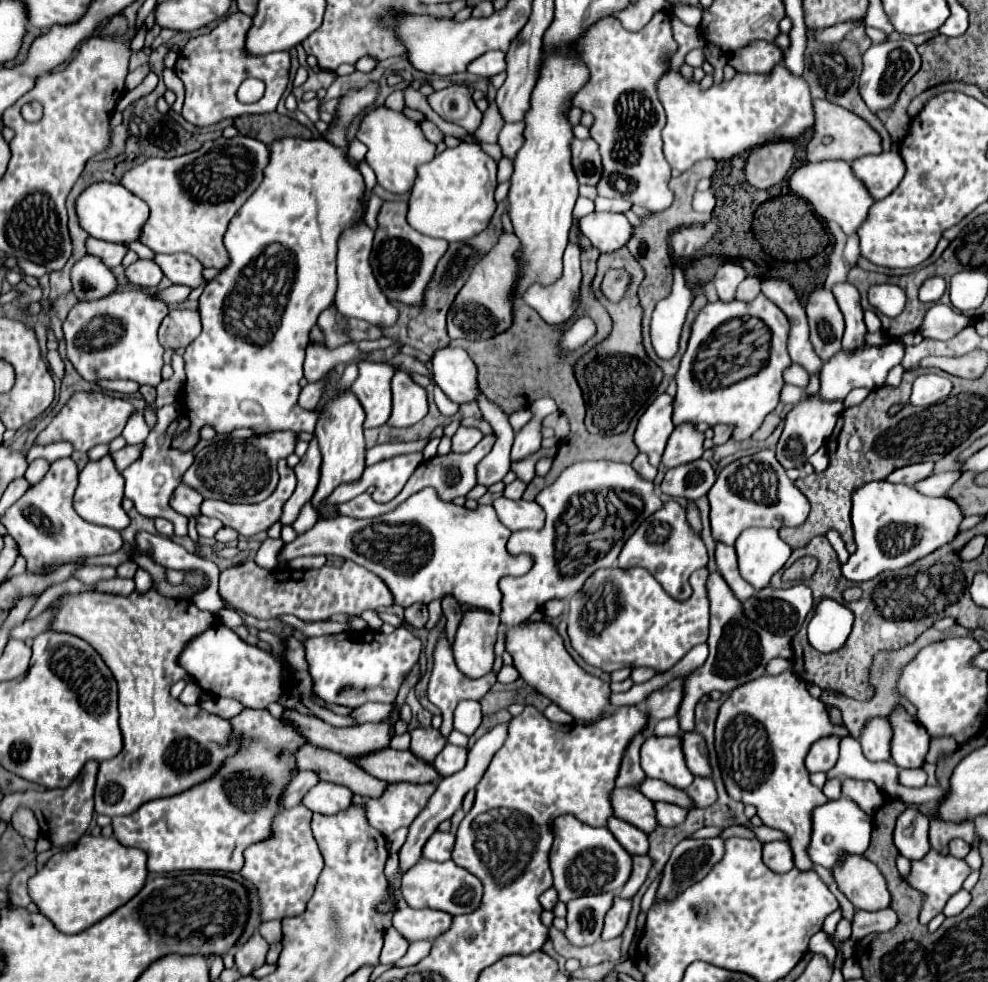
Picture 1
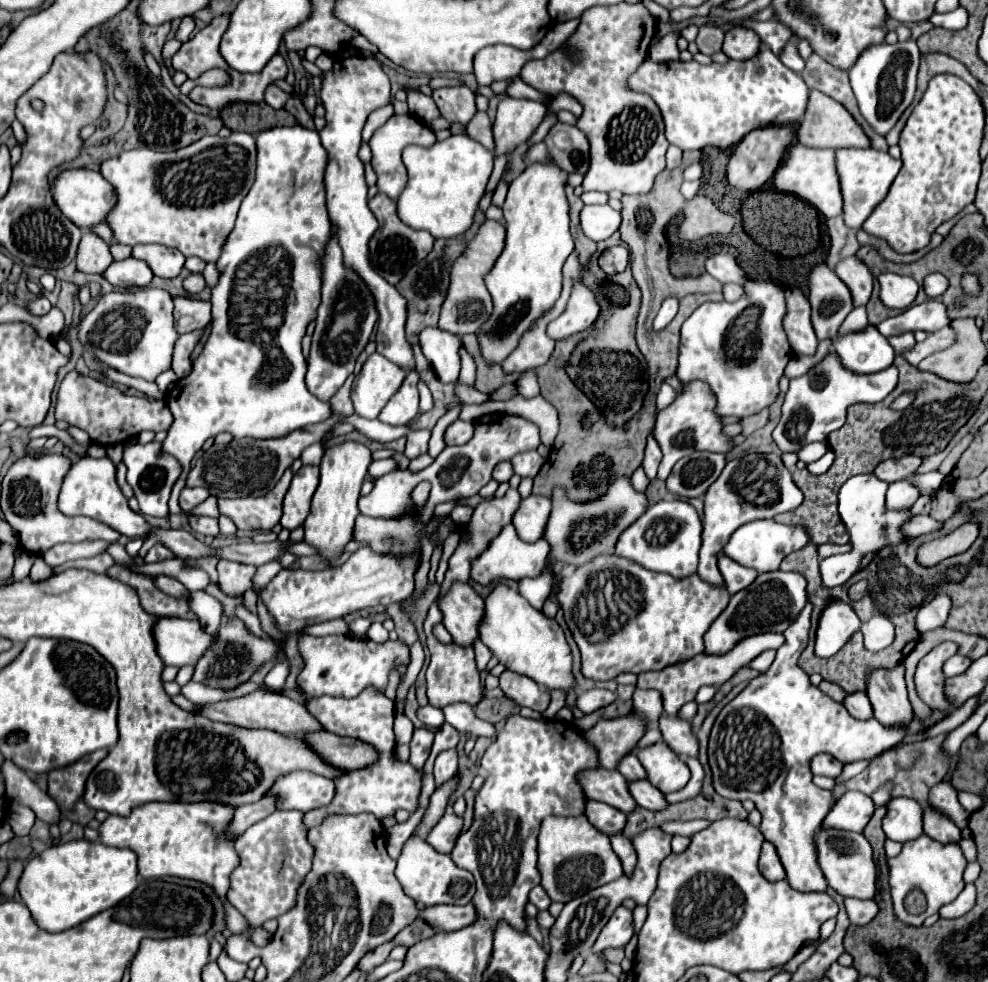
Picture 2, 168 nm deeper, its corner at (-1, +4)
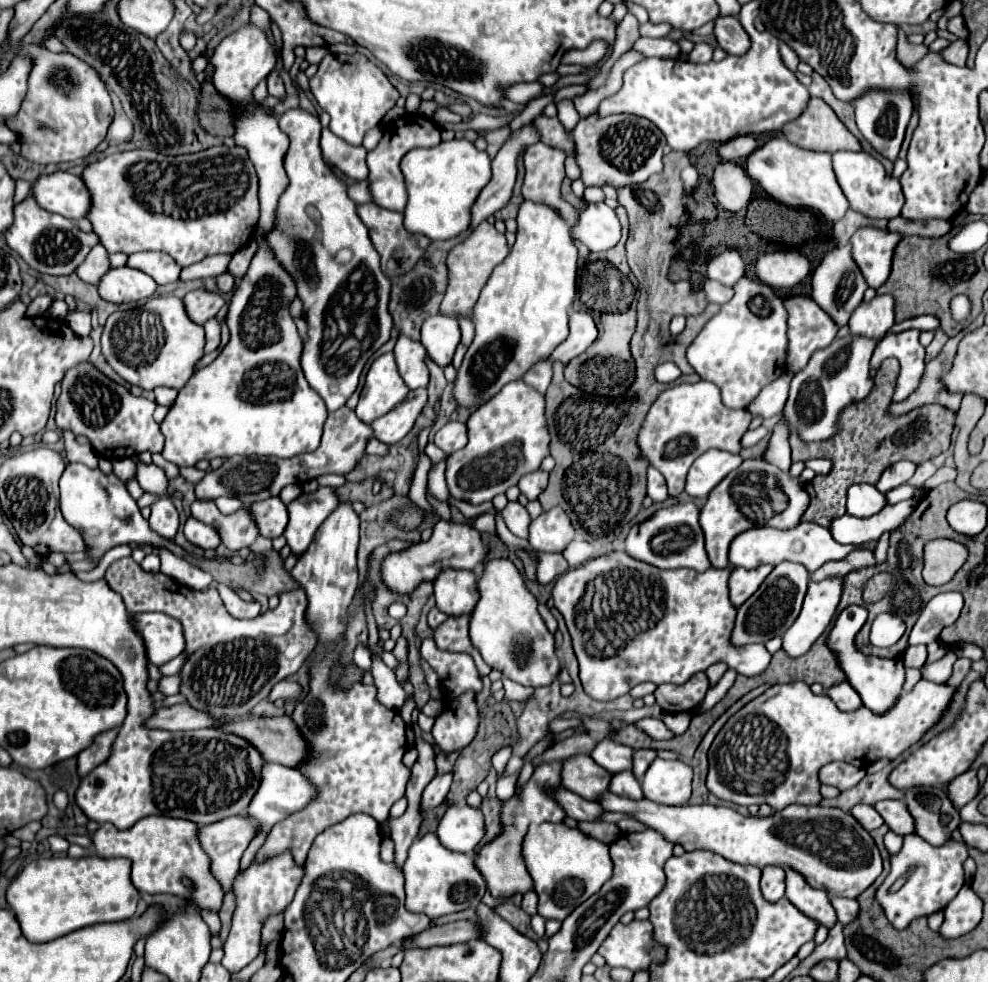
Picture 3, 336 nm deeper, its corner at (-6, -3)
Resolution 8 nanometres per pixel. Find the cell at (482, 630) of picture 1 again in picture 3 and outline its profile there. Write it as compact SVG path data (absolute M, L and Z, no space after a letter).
M441 569L433 585L437 607L447 615L471 613L477 605L477 579L473 571Z

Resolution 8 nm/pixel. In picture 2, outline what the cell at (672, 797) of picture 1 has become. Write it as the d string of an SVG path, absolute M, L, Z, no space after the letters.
M628 754L628 756L620 762L618 772L620 772L628 782L632 782L632 780L648 780L648 776L646 776L646 772L644 772L644 766L638 762L638 758L636 758L634 754Z

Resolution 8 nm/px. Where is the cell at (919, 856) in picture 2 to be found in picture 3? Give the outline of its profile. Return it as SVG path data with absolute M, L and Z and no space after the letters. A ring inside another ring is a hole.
M915 833L905 835L903 839L905 841L901 851L891 857L891 873L875 891L877 903L881 905L885 917L895 929L905 929L915 917L927 917L935 911L941 911L963 887L963 861L969 857L969 845L963 841L947 839L941 847L933 847ZM907 873L909 877L905 879L903 887L895 893L889 893L889 887Z

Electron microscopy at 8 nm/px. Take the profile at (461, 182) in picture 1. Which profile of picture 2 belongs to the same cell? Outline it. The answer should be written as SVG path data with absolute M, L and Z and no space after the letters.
M452 134L444 142L436 142L430 148L408 146L402 158L408 168L408 184L398 198L400 220L414 230L428 230L434 238L452 238L464 234L472 226L478 202L486 192L486 184L492 174L492 152L466 134Z

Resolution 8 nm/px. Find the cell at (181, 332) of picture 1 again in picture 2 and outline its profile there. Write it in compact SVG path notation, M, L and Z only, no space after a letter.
M184 296L174 298L174 328L178 334L188 334L206 328L210 322L210 302L190 300Z

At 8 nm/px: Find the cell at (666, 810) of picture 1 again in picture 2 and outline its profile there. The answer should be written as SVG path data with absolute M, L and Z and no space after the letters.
M648 780L630 782L628 788L630 788L634 800L636 800L642 808L646 808L646 810L650 810L650 812L662 812L662 808L668 806L666 796L664 796L656 786L652 786Z

